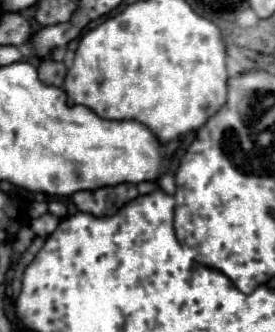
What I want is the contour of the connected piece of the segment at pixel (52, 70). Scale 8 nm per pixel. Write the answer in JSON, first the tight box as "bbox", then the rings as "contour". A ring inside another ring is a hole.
{"bbox":[37,59,67,87],"contour":[[[41,59],[37,71],[39,71],[39,79],[43,83],[63,87],[63,81],[65,81],[65,75],[67,75],[67,67],[63,63],[53,61],[53,59]]]}

